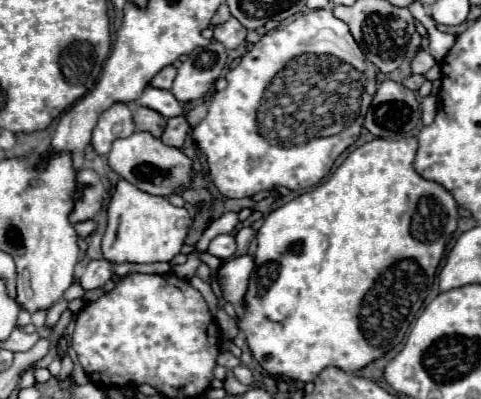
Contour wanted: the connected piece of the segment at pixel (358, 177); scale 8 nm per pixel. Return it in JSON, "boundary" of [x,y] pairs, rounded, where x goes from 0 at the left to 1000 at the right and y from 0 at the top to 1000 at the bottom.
{"boundary":[[[861,343],[765,353],[736,373],[682,454],[549,549],[532,589],[532,669],[507,764],[491,784],[491,820],[507,835],[524,895],[561,945],[644,960],[678,920],[736,935],[836,860],[894,734],[906,669],[952,559],[944,494],[865,434],[857,414],[865,378]]]}

